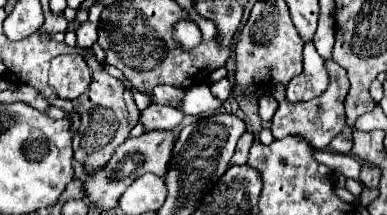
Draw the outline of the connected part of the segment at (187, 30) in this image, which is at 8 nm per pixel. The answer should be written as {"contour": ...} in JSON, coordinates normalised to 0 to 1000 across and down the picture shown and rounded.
{"contour":[[[457,102],[447,167],[457,177],[457,195],[468,186],[478,223],[499,223],[509,214],[509,195],[519,195],[519,140],[504,102]]]}

